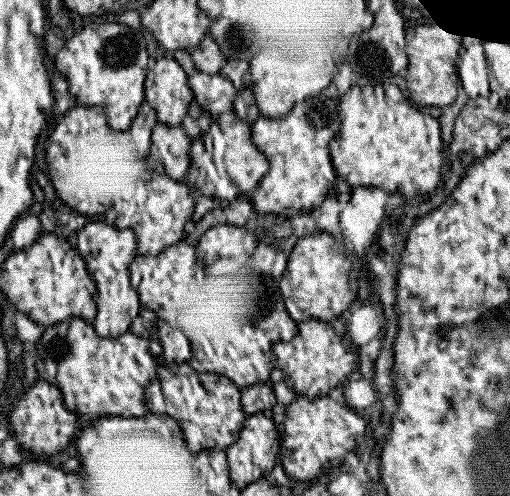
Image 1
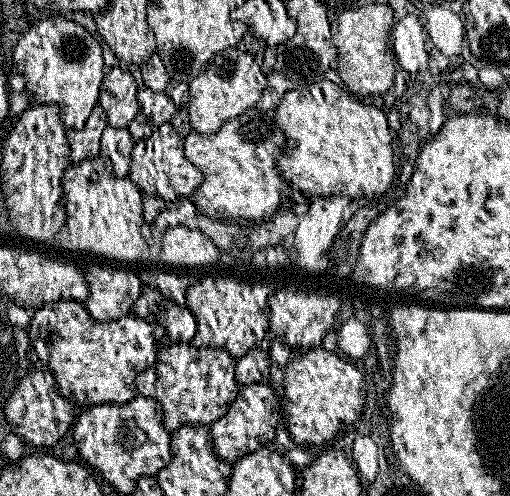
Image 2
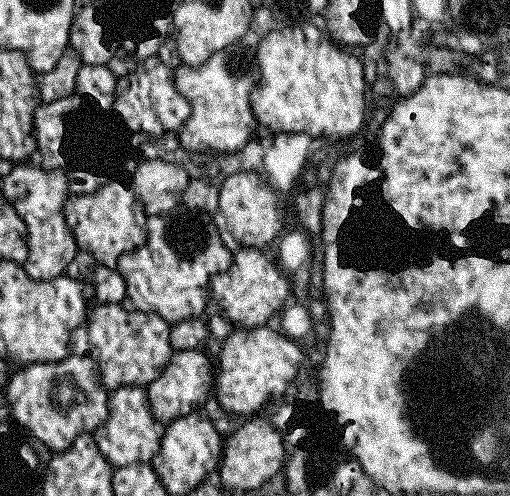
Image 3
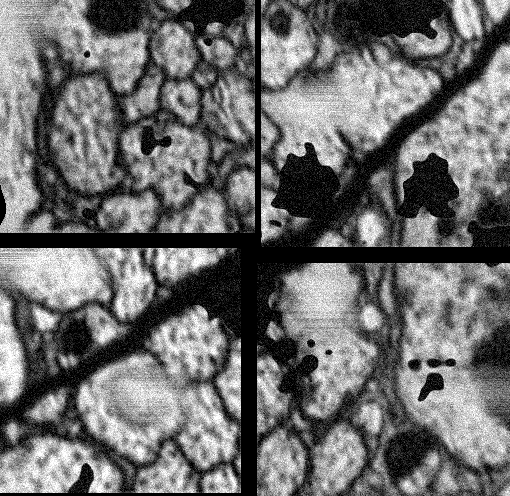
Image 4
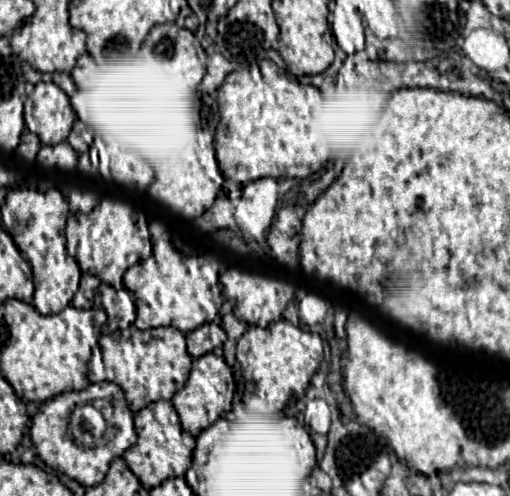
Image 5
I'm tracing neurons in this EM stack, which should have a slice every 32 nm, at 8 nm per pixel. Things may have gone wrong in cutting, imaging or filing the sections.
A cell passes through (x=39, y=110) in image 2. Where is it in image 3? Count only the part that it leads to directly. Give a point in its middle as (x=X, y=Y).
(x=1, y=107)

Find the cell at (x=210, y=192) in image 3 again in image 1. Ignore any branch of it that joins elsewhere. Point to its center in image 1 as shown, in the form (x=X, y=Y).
(x=265, y=259)

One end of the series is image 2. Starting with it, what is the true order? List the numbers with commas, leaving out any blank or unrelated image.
2, 3, 1, 4, 5

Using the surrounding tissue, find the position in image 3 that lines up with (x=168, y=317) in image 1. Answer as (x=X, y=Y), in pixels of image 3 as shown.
(x=107, y=260)

